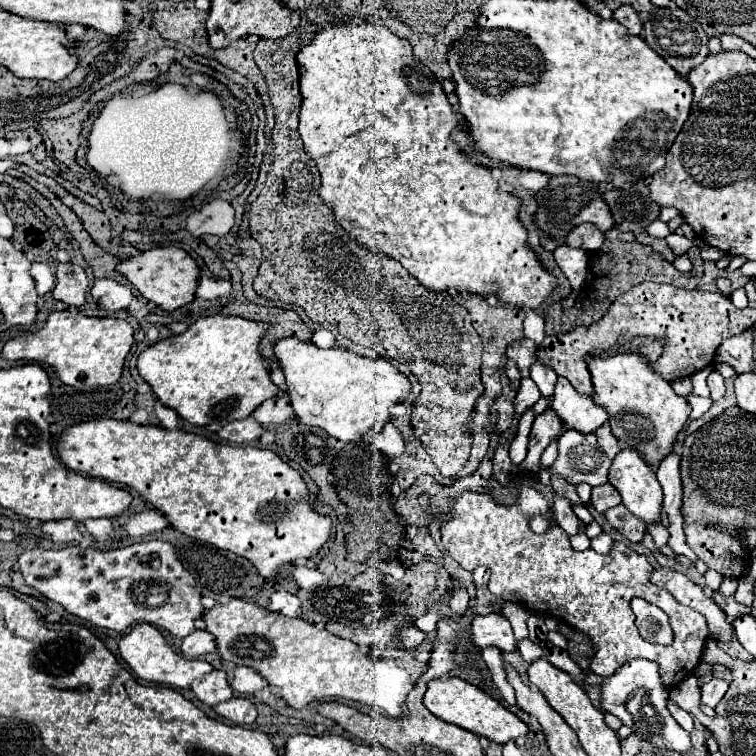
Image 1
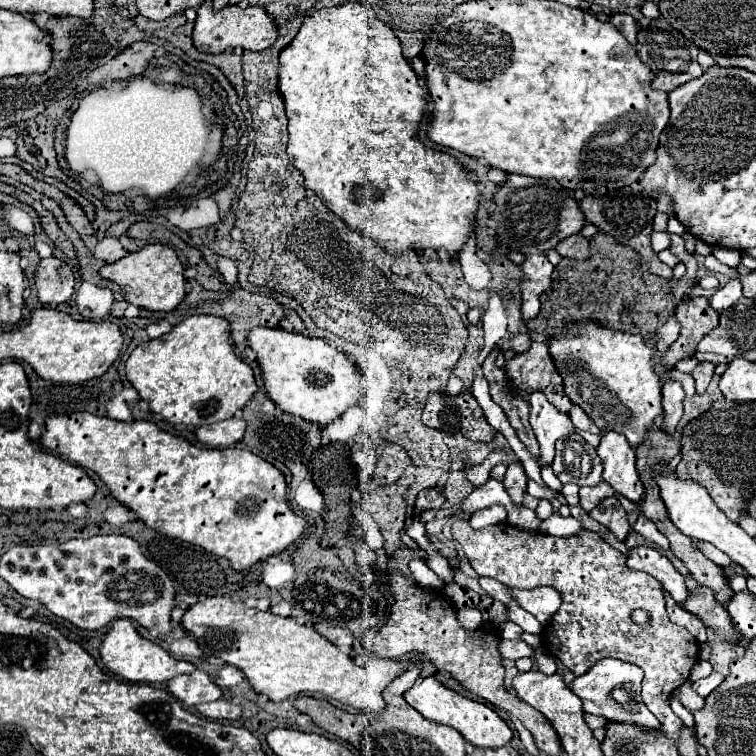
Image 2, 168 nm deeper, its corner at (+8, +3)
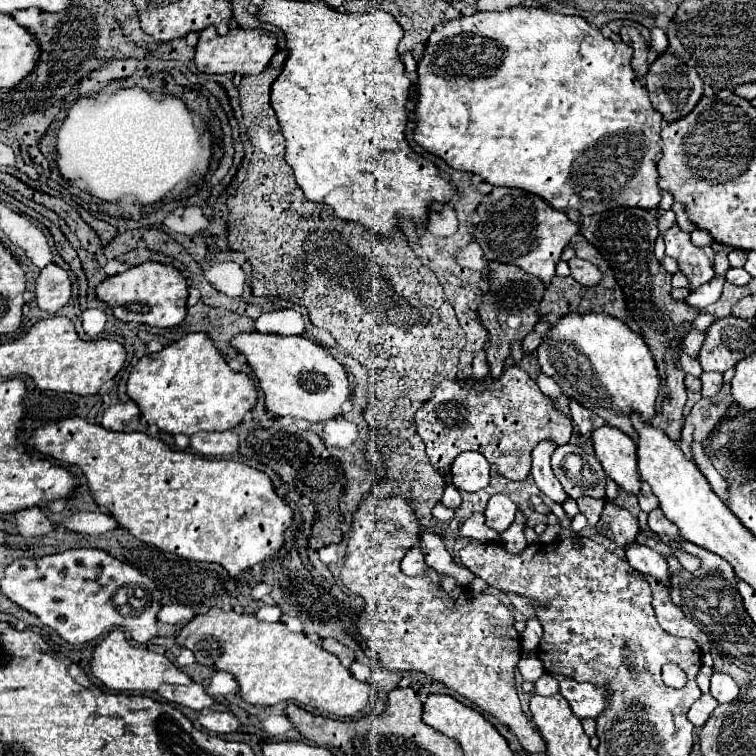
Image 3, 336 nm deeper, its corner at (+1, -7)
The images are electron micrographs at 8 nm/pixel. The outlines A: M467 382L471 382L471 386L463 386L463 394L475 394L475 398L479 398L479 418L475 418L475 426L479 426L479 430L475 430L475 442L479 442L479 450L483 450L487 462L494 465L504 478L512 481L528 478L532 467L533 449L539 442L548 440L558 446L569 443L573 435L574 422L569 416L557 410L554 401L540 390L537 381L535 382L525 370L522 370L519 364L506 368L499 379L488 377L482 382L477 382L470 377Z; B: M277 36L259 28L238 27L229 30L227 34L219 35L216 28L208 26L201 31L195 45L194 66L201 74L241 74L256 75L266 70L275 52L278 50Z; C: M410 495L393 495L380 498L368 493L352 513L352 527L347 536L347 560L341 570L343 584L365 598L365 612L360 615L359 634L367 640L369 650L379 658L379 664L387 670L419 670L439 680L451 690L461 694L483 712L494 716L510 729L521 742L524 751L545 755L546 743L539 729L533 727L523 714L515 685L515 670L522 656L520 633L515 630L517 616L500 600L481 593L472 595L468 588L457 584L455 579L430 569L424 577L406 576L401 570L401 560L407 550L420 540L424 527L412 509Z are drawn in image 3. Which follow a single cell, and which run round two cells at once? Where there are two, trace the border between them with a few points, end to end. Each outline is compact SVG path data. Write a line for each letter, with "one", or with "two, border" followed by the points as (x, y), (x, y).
A: one
B: one
C: one

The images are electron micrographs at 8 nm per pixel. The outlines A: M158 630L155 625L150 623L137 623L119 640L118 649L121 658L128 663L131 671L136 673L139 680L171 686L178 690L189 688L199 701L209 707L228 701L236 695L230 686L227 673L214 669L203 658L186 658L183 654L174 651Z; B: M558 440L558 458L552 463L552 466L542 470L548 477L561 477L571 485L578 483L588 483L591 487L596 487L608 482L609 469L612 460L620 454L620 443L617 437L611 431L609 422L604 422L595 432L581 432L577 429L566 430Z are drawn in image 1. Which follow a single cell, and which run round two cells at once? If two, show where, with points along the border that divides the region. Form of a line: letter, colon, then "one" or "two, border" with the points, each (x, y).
A: two, border (213, 670), (197, 678), (189, 688)
B: two, border (595, 432), (597, 444), (611, 460)

